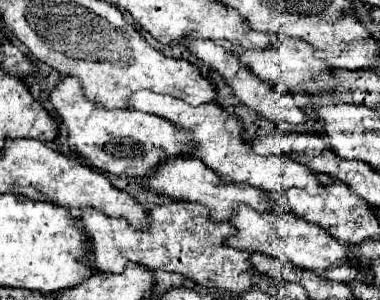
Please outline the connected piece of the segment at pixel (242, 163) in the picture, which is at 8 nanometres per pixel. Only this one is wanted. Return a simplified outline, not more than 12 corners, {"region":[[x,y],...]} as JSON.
{"region":[[139,91],[129,109],[191,129],[191,157],[223,181],[269,193],[325,187],[287,155],[261,157],[243,121],[217,103],[189,107]]}

